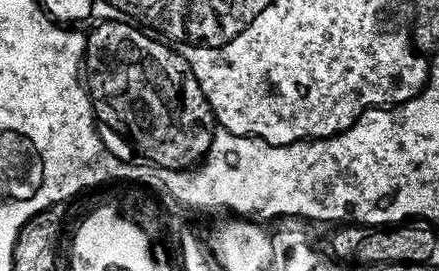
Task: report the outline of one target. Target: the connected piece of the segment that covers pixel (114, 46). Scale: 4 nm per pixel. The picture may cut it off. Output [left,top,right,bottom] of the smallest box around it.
[83,21,215,171]

